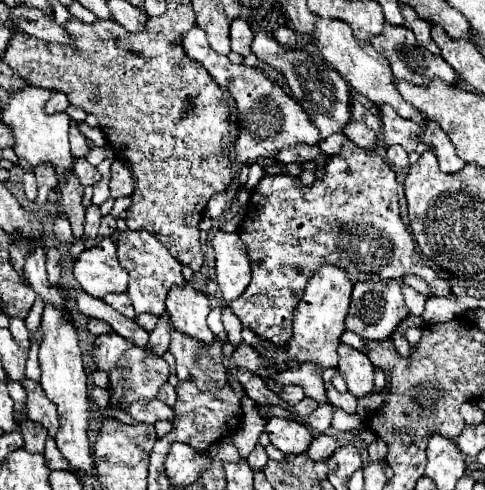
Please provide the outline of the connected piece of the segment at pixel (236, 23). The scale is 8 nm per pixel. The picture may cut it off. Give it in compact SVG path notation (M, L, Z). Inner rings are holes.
M234 18L230 24L230 40L232 40L232 50L242 54L242 56L250 56L252 54L252 40L254 40L254 32L250 28L250 24L244 18Z

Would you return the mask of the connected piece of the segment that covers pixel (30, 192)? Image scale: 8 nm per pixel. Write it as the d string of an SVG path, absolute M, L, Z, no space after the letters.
M26 172L24 174L24 192L26 192L26 198L28 200L36 200L36 194L38 194L38 186L36 186L36 178L34 178L34 172Z

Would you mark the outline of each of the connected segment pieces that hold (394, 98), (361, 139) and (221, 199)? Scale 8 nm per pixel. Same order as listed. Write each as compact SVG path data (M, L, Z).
M320 20L316 22L316 30L314 30L314 36L316 36L316 46L320 48L322 56L340 72L340 76L356 90L360 92L364 98L368 98L374 106L392 106L396 108L396 112L400 112L402 118L406 120L412 120L412 122L428 122L428 118L416 110L412 104L408 104L402 94L398 92L396 84L394 84L394 76L392 76L392 70L388 68L388 60L384 60L384 56L380 56L380 52L372 46L372 44L364 44L360 40L354 38L352 30L348 28L348 24L340 22L340 20Z
M360 122L350 124L350 128L344 128L344 136L348 136L352 142L356 142L358 146L362 146L366 150L376 150L378 148L376 134L368 126L364 126Z
M220 192L216 196L212 196L212 200L208 202L206 206L204 215L208 218L218 218L222 216L222 213L228 206L228 197L226 192Z

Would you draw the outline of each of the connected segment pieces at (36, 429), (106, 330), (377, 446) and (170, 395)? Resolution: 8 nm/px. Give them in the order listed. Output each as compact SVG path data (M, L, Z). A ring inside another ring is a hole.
M24 420L20 422L20 430L24 432L24 448L28 452L38 452L38 454L44 454L44 442L46 442L46 428L40 426L38 422L32 422L32 420Z
M90 318L88 320L88 330L94 334L94 336L100 336L100 334L112 334L112 326L104 320L96 320L96 318Z
M376 440L376 442L372 442L370 446L368 446L368 454L370 454L370 460L372 462L380 462L380 460L384 460L386 458L386 444L384 444L384 440Z
M162 384L162 388L158 390L158 396L156 396L158 400L162 400L164 404L170 404L170 406L174 406L174 402L176 402L176 390L174 390L174 386L172 384Z

